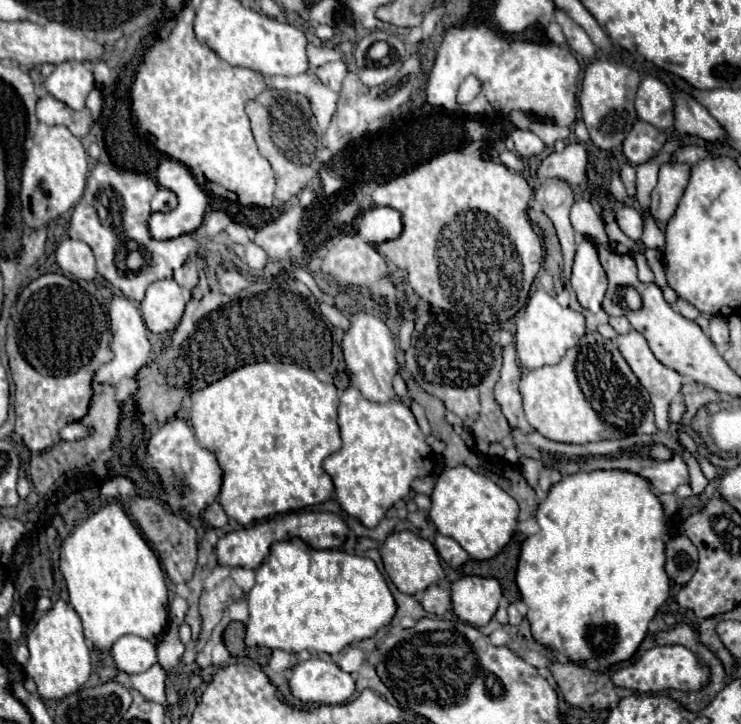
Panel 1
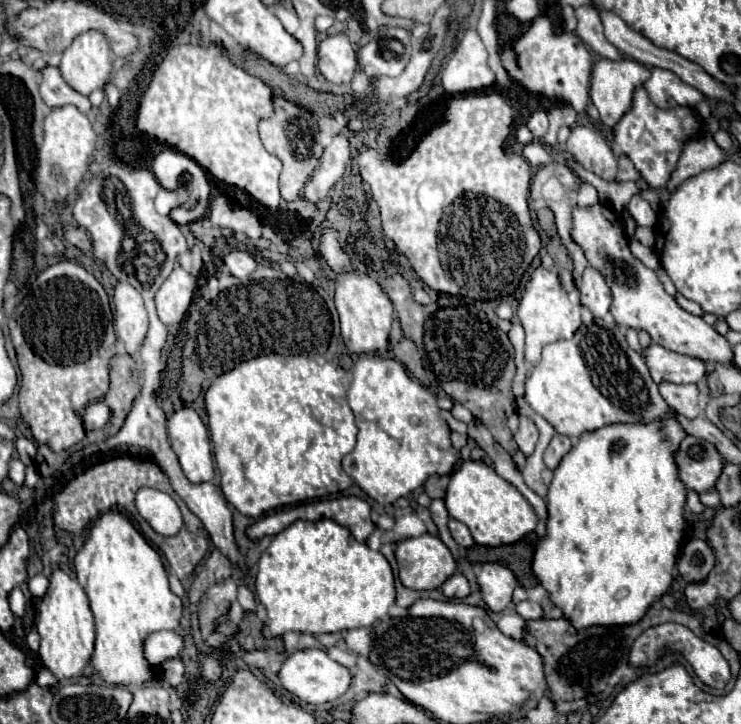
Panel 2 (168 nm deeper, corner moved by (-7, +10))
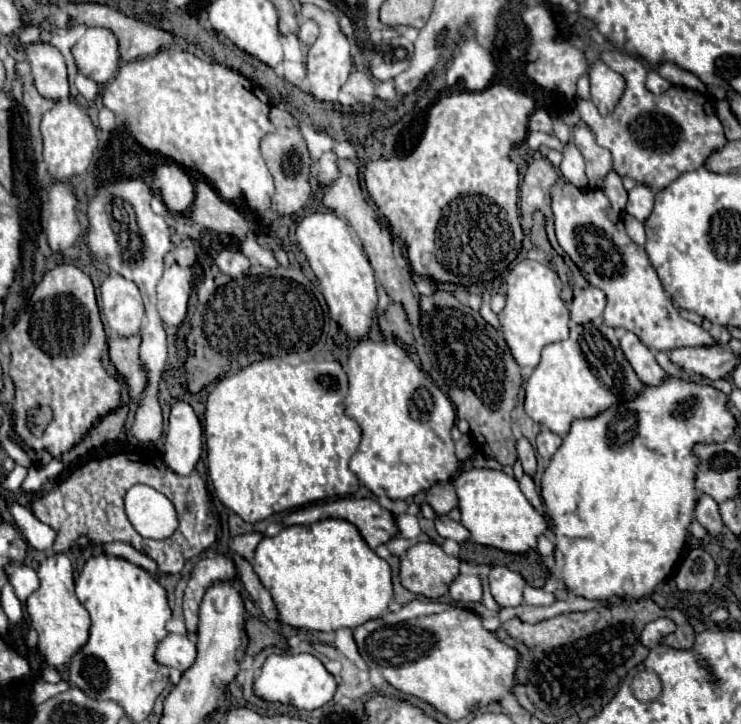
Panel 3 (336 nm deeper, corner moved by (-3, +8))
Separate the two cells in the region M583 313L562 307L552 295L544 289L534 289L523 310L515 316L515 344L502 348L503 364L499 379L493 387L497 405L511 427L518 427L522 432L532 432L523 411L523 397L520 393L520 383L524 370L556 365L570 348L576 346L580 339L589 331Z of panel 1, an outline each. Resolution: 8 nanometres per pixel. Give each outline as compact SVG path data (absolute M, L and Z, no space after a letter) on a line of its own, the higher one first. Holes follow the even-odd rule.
M534 289L523 310L515 316L515 346L521 368L531 370L556 365L589 331L584 322L587 319L583 313L562 307L544 289Z
M515 344L502 348L503 364L499 379L493 387L497 405L511 427L518 427L522 432L532 432L523 411L523 397L520 393L520 383L524 369L519 364Z

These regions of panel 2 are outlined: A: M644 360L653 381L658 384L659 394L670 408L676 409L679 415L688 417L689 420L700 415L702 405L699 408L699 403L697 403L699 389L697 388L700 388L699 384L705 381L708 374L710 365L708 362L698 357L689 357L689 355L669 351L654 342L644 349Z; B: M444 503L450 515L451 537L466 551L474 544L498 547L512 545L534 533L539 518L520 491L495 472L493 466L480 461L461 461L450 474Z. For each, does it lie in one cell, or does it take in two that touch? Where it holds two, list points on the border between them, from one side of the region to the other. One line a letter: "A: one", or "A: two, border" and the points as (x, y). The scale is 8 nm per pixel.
A: two, border (657, 383), (661, 380), (669, 380), (676, 383), (698, 384)
B: two, border (450, 518), (460, 520), (476, 543)

